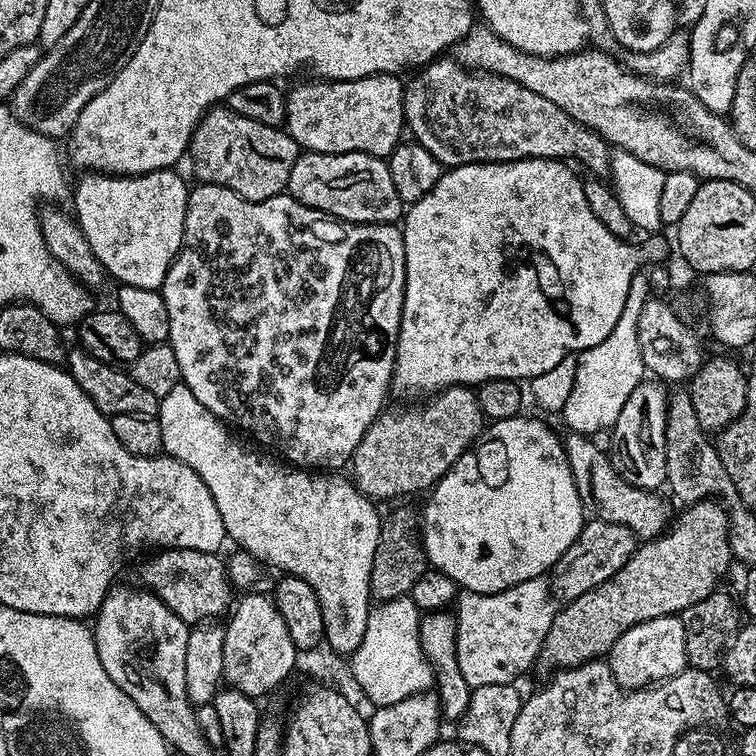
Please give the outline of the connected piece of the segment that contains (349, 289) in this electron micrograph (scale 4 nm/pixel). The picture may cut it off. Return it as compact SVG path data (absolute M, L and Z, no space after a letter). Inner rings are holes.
M197 183L188 193L188 205L186 206L186 222L184 223L184 237L182 238L182 246L180 252L176 256L176 260L170 266L170 270L164 279L164 287L162 295L166 304L166 311L169 315L169 334L166 341L174 350L174 355L178 358L178 370L182 383L194 394L194 398L198 398L198 402L202 402L204 408L211 410L219 420L223 420L229 426L241 428L244 432L249 432L255 443L269 444L272 448L277 448L281 452L279 455L283 457L287 463L293 466L299 466L309 470L340 470L340 468L349 463L354 454L354 450L358 446L358 442L362 442L362 438L366 434L366 430L374 423L380 413L385 411L386 404L384 399L390 396L392 386L392 371L396 365L396 347L398 346L398 334L400 333L400 323L402 322L402 306L404 305L404 233L396 224L346 224L343 220L338 220L330 216L325 216L323 212L314 210L310 206L306 206L302 202L298 202L293 196L281 194L274 198L266 198L265 200L244 200L237 192L230 190L226 186L218 186L217 184Z

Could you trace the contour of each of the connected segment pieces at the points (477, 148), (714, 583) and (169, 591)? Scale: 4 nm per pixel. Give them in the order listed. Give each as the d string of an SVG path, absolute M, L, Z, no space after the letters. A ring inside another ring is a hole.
M437 58L431 64L423 65L413 76L416 77L404 84L404 122L410 136L412 132L411 139L429 150L443 167L501 164L507 160L534 158L568 162L577 160L588 167L591 175L611 177L613 149L597 132L570 118L562 106L554 106L550 98L542 98L542 94L534 94L534 90L526 90L526 86L513 80L489 72L469 70L455 58Z
M713 498L689 504L683 511L660 535L643 541L618 574L602 582L602 586L594 586L594 590L586 590L586 594L567 601L557 611L542 642L538 668L552 674L607 657L626 630L659 616L682 614L694 602L702 602L702 598L721 587L720 579L734 564L728 537L728 509Z
M165 548L149 556L152 557L140 568L139 583L147 591L153 592L167 608L174 610L182 622L189 626L199 626L215 621L229 611L234 600L234 589L228 580L225 561L219 560L221 557L217 553L189 548Z

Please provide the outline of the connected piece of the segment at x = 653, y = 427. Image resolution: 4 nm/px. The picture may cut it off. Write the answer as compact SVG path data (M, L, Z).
M645 378L626 399L626 404L611 427L611 451L614 470L635 488L663 489L668 483L666 470L666 426L669 389L656 378Z

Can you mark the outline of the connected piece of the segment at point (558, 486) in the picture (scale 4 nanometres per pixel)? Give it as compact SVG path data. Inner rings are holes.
M519 414L505 420L491 421L480 434L480 439L469 448L454 466L427 493L428 501L424 504L424 525L418 528L425 550L425 558L435 571L446 574L457 586L466 591L476 591L478 594L492 595L506 590L508 587L518 586L528 579L538 579L551 573L556 564L574 546L578 534L584 529L586 513L582 506L582 498L578 498L578 486L574 486L574 474L570 472L570 462L566 458L563 439L552 428L547 428L540 420L531 420L527 414Z

